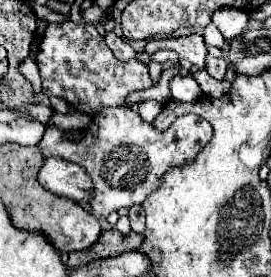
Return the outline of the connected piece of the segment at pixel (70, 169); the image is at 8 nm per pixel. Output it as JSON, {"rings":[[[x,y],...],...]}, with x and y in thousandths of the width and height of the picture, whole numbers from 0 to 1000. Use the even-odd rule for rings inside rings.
{"rings":[[[170,570],[140,621],[140,657],[177,693],[280,729],[325,729],[339,715],[339,650],[317,614],[229,570]]]}

